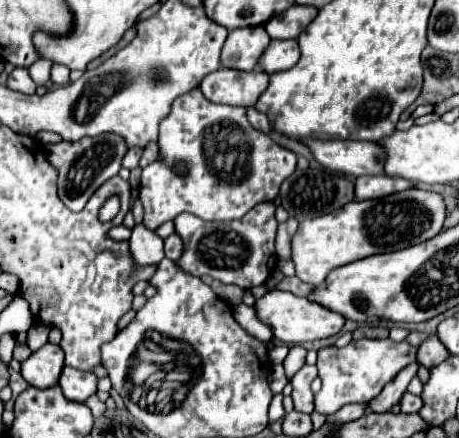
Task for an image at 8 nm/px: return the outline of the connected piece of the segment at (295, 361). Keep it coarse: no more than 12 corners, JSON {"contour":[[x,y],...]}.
{"contour":[[293,345],[283,361],[289,379],[305,365],[305,347]]}

